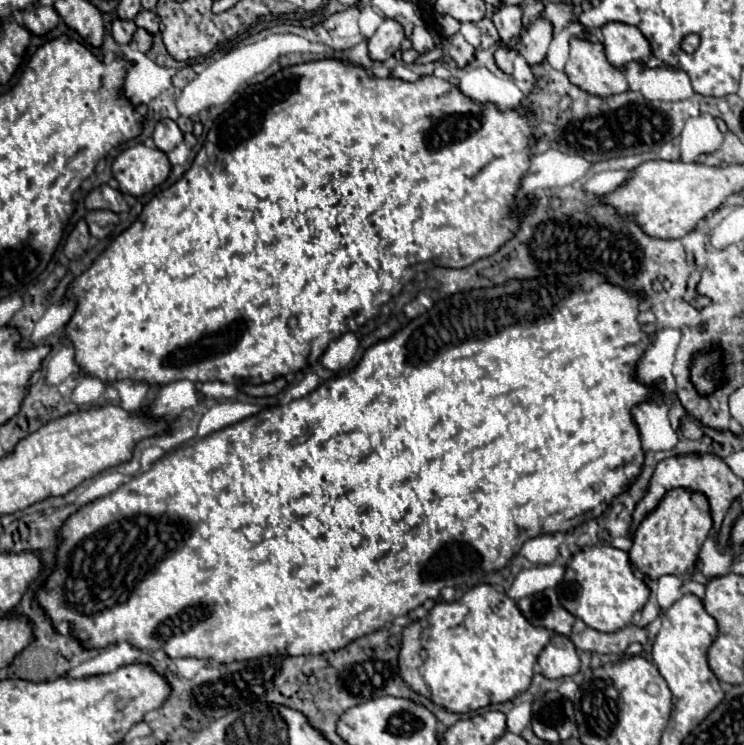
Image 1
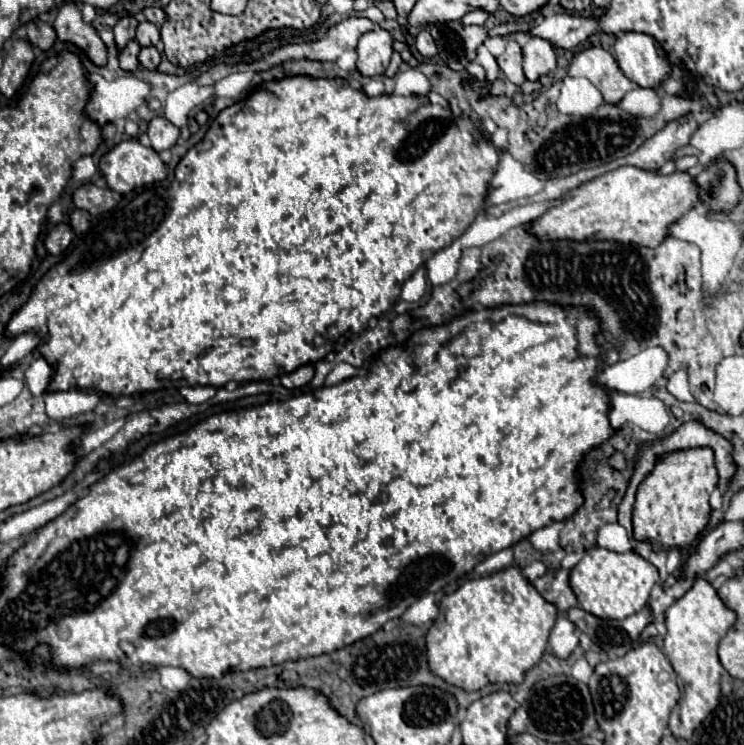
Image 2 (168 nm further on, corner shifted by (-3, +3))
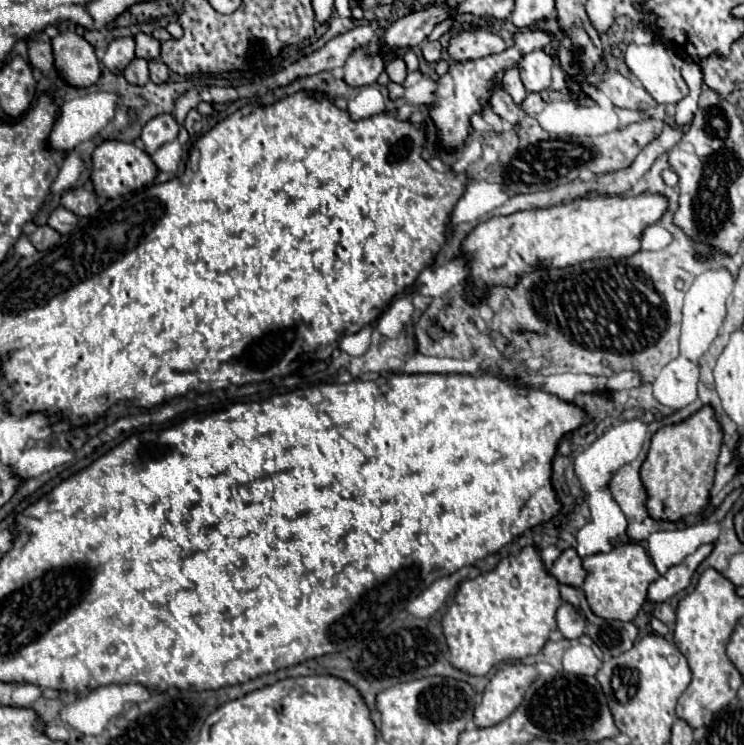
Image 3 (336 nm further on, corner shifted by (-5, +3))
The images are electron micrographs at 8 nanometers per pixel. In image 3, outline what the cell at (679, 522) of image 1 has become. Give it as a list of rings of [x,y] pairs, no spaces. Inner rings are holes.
[[[711,405],[701,407],[681,423],[661,427],[651,441],[647,461],[641,467],[641,479],[649,493],[647,509],[653,519],[677,521],[687,515],[701,515],[709,505],[709,489],[715,477],[723,429]],[[687,485],[687,497],[685,497]]]

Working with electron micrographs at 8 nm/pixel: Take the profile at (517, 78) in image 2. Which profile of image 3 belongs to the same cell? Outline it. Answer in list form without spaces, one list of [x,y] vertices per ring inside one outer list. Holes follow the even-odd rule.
[[[509,69],[509,71],[505,73],[505,77],[503,77],[503,89],[513,97],[513,101],[515,101],[517,105],[523,103],[527,91],[525,91],[521,79],[519,79],[519,69]]]

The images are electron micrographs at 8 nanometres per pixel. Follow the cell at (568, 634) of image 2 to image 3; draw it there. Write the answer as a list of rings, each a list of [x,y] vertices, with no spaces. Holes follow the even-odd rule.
[[[563,603],[557,609],[557,627],[565,639],[577,639],[585,633],[585,619],[569,603]]]

